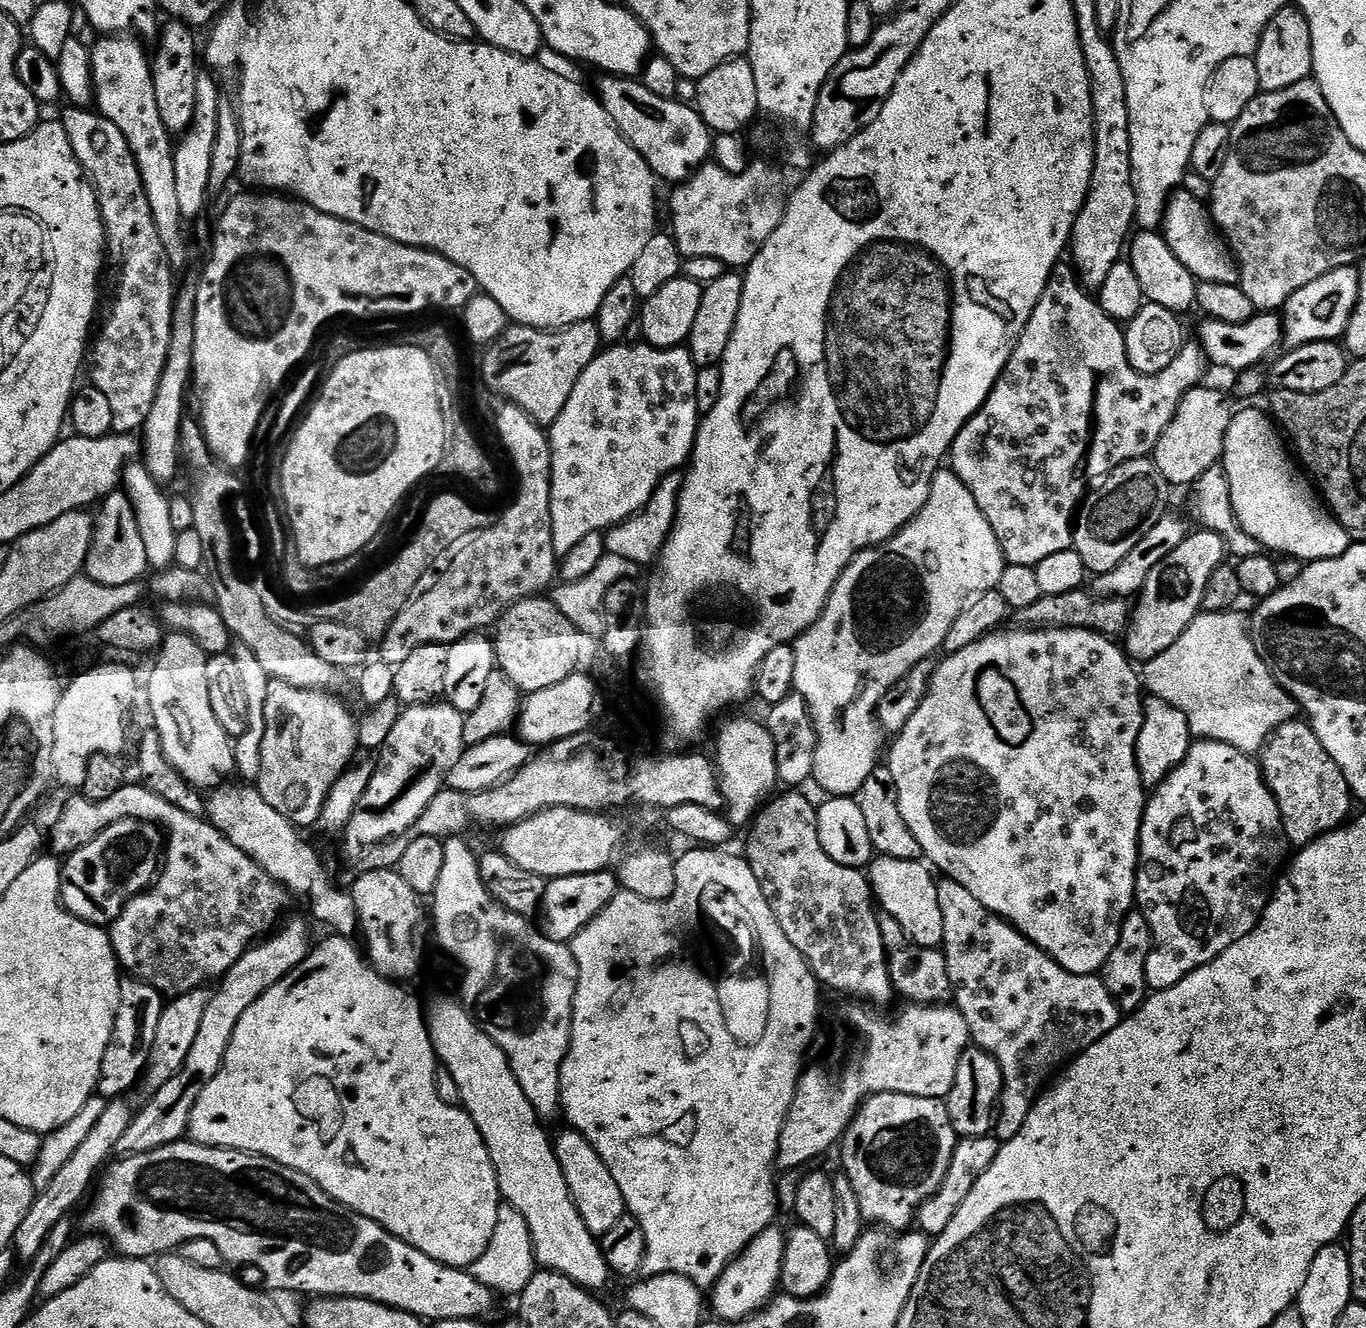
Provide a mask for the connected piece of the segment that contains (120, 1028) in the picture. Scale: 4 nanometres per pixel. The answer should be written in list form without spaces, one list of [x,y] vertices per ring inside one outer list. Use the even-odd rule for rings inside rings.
[[[121,979],[114,1034],[110,1034],[110,1046],[106,1046],[106,1054],[102,1054],[102,1070],[96,1083],[96,1092],[105,1100],[127,1097],[127,1092],[139,1085],[140,1075],[146,1070],[146,1062],[150,1062],[150,1046],[154,1046],[154,1033],[158,1031],[158,1018],[162,1018],[165,1003],[165,997],[154,990],[154,986],[141,980]]]

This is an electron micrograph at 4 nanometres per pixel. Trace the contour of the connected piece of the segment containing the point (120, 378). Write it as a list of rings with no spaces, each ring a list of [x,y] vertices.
[[[75,106],[67,109],[69,112],[62,117],[62,123],[66,130],[66,138],[70,138],[70,146],[78,158],[80,165],[84,167],[84,174],[92,181],[92,187],[96,189],[96,201],[100,207],[100,213],[104,219],[104,234],[106,237],[106,252],[118,267],[124,268],[120,272],[120,285],[116,288],[116,301],[112,304],[112,313],[108,316],[108,321],[104,324],[104,329],[100,332],[100,337],[96,340],[96,345],[91,345],[90,360],[92,356],[92,380],[91,387],[102,390],[106,394],[106,399],[110,402],[110,410],[114,410],[114,422],[112,432],[116,434],[136,434],[141,431],[150,418],[150,410],[154,406],[154,394],[158,394],[158,382],[162,382],[162,370],[166,370],[166,354],[170,354],[170,334],[172,333],[172,319],[174,318],[174,306],[176,305],[176,289],[178,280],[175,280],[174,269],[170,258],[166,254],[166,246],[162,246],[162,238],[158,238],[158,226],[154,226],[154,214],[150,214],[150,201],[146,198],[146,186],[142,186],[142,174],[138,174],[138,166],[134,162],[134,154],[130,150],[130,142],[126,142],[126,134],[110,122],[110,118],[101,116],[99,111],[88,108],[78,108]]]

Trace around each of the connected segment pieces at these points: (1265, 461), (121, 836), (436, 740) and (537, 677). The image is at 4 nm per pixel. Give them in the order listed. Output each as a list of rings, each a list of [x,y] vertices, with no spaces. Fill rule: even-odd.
[[[1244,408],[1233,415],[1230,430],[1226,430],[1222,467],[1226,470],[1226,478],[1230,478],[1230,498],[1238,522],[1242,522],[1246,534],[1258,538],[1269,553],[1281,552],[1281,557],[1300,559],[1300,562],[1329,560],[1346,554],[1350,543],[1348,531],[1328,511],[1313,481],[1298,467],[1281,429],[1267,411]]]
[[[145,820],[114,822],[86,846],[71,853],[60,870],[60,900],[64,909],[87,924],[110,926],[122,914],[126,902],[151,888],[162,867],[166,836]]]
[[[444,700],[409,705],[401,711],[386,742],[382,742],[375,753],[376,773],[370,778],[366,794],[362,794],[355,814],[342,833],[344,848],[350,855],[359,857],[362,850],[391,840],[393,836],[405,835],[416,825],[422,810],[444,791],[450,770],[464,753],[467,739],[464,717]]]
[[[549,597],[517,600],[500,616],[495,632],[492,641],[497,667],[525,695],[556,686],[579,669],[582,636]]]

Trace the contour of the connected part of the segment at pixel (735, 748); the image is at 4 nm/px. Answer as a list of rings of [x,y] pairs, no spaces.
[[[736,716],[726,719],[716,732],[716,756],[720,782],[720,795],[726,808],[726,818],[734,828],[745,827],[759,811],[763,800],[777,787],[777,764],[774,758],[774,740],[767,727],[760,723]]]

